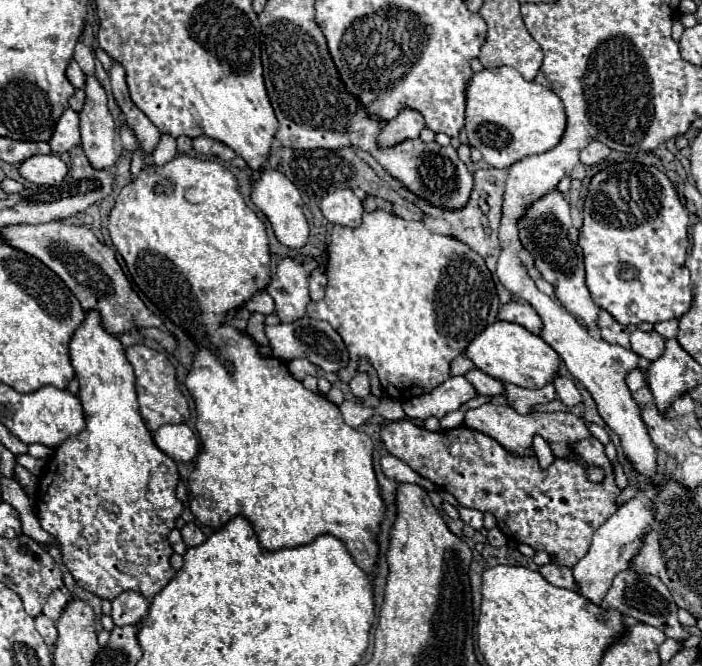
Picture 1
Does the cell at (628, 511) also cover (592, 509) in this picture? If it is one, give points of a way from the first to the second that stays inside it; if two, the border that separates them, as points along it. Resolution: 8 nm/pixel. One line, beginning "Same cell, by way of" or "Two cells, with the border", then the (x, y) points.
Two cells, with the border (589, 539), (607, 521), (607, 518), (609, 518), (609, 516), (612, 516), (616, 512), (618, 505)

